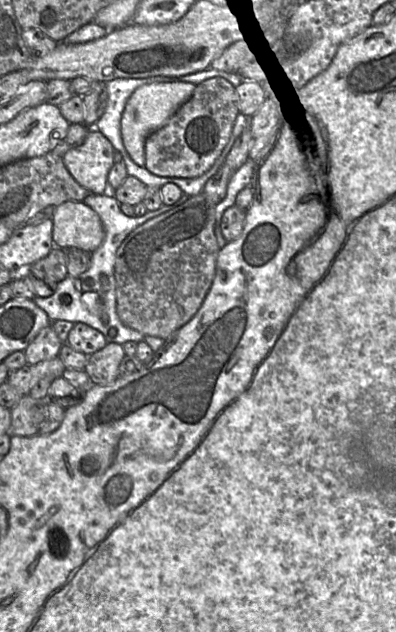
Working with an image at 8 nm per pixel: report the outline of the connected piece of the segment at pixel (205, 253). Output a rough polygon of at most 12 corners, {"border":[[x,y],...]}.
{"border":[[201,191],[116,251],[124,326],[167,340],[199,310],[221,249]]}

